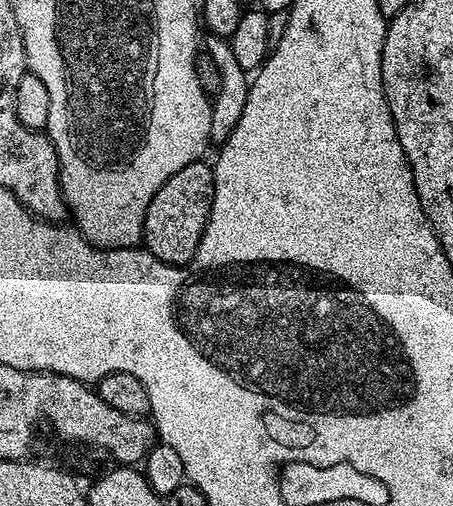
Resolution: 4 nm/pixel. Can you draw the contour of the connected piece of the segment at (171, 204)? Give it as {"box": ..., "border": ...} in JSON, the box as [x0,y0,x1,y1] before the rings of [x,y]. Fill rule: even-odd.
{"box":[143,159,213,264],"border":[[[199,159],[191,166],[183,166],[179,174],[171,174],[171,178],[159,186],[159,194],[151,198],[151,206],[147,206],[143,247],[168,264],[189,264],[199,250],[213,205],[213,170],[205,163],[204,159]]]}

